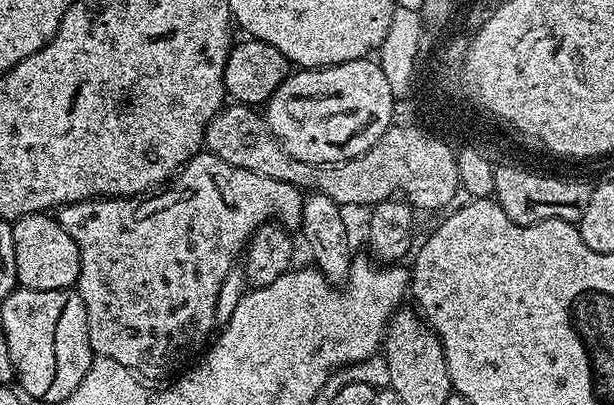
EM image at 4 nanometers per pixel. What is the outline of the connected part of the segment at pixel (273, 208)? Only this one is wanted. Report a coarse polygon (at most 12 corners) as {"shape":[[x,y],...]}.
{"shape":[[203,150],[157,194],[63,204],[95,357],[146,382],[207,347],[303,189]]}

